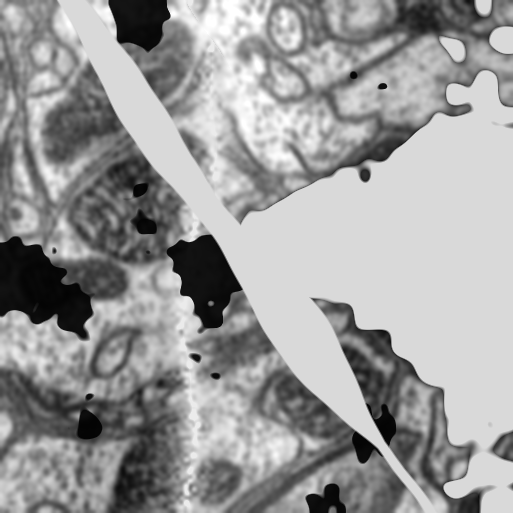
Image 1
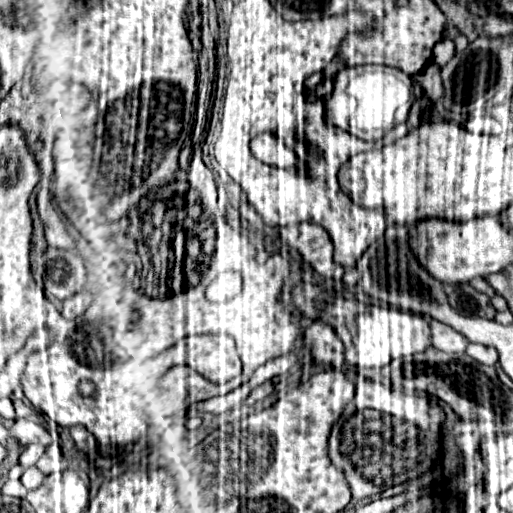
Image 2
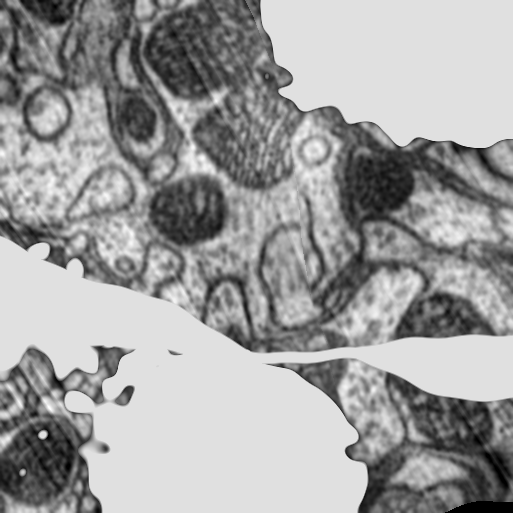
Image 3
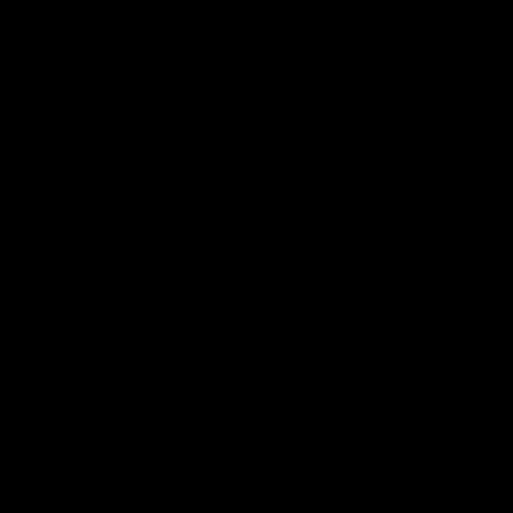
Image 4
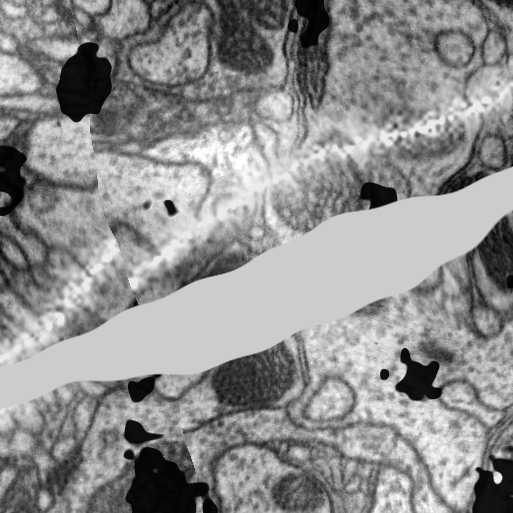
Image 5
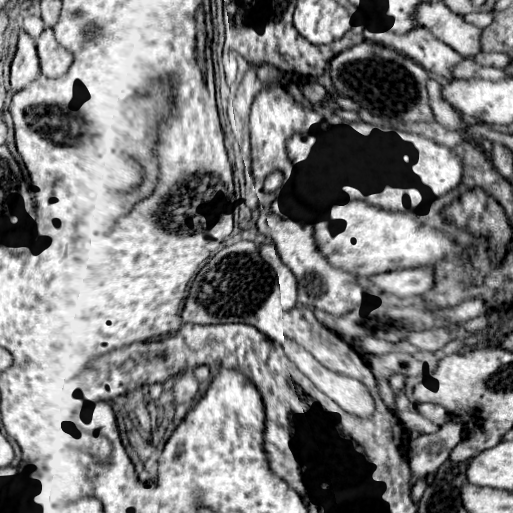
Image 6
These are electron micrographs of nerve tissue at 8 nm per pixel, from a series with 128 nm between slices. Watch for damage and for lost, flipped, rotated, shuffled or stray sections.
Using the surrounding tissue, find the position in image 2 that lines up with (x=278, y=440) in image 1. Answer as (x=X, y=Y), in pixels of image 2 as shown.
(x=330, y=475)

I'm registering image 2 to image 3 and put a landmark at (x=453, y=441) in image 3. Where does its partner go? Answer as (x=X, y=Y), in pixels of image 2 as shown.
(x=403, y=493)

